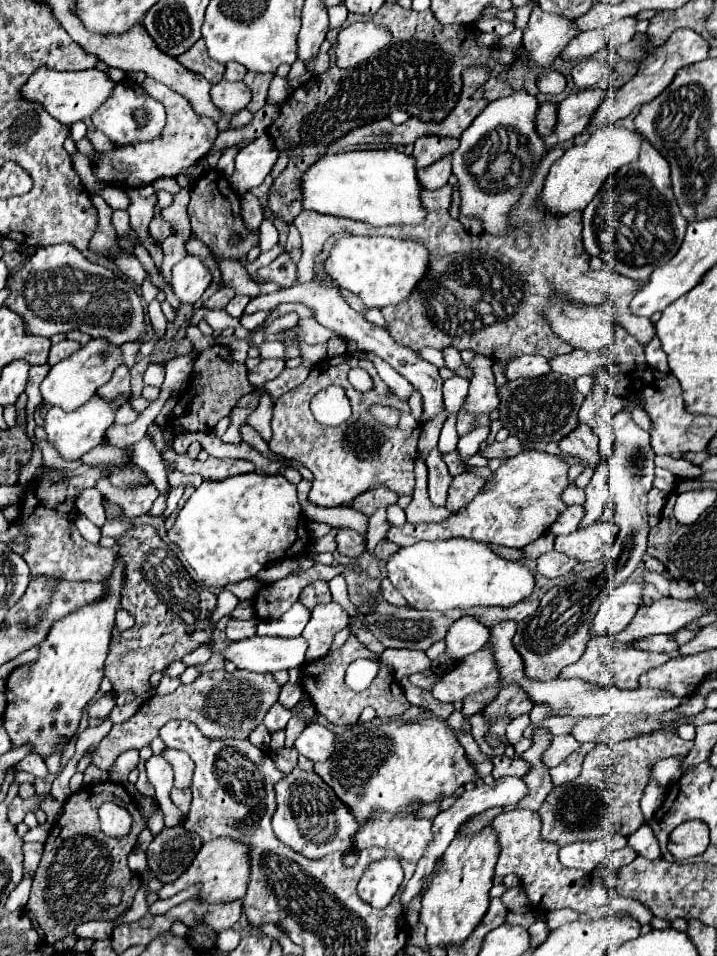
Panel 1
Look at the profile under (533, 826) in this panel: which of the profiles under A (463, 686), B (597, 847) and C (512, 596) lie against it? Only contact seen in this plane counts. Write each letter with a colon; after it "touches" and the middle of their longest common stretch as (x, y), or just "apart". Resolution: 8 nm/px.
A: apart
B: touches (566, 866)
C: apart

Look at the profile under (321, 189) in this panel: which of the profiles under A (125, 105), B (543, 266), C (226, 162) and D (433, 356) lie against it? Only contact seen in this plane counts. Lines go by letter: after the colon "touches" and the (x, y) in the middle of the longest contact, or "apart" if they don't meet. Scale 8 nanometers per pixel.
A: apart
B: touches (424, 212)
C: apart
D: apart

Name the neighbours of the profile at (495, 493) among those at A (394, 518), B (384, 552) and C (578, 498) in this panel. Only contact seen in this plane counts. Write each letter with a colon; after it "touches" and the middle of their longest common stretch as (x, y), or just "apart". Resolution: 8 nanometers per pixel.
A: touches (398, 526)
B: touches (393, 542)
C: touches (562, 496)

